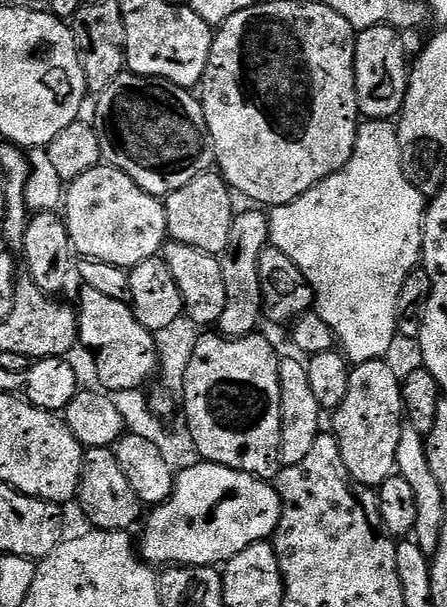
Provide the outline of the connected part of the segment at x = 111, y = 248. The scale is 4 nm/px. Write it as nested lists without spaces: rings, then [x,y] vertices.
[[[99,164],[75,182],[69,183],[64,197],[64,217],[70,233],[70,242],[83,259],[95,258],[104,264],[132,268],[155,257],[167,241],[166,208],[155,195],[144,192],[122,170],[109,164]]]

